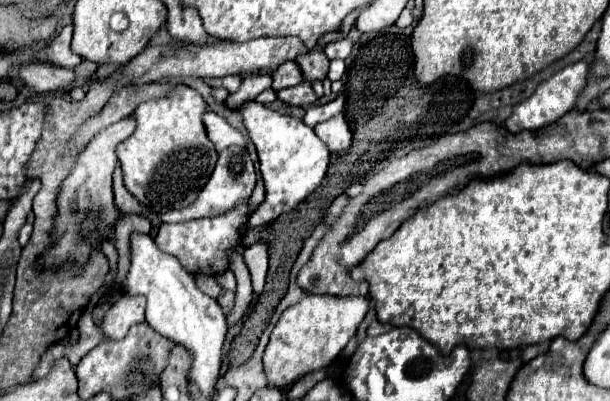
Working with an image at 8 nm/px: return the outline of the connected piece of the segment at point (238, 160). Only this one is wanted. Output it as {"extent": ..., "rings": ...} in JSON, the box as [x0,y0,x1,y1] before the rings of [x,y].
{"extent":[161,146,255,222],"rings":[[[231,146],[227,150],[223,150],[219,154],[219,160],[217,160],[217,166],[209,178],[209,182],[203,186],[203,190],[199,192],[197,200],[183,208],[183,210],[171,210],[167,214],[161,216],[161,222],[187,222],[187,220],[193,220],[193,218],[205,218],[205,216],[219,216],[219,214],[225,214],[229,210],[233,210],[239,202],[247,200],[255,188],[255,170],[253,170],[253,162],[247,154],[247,150],[243,148],[237,148],[237,146]]]}

